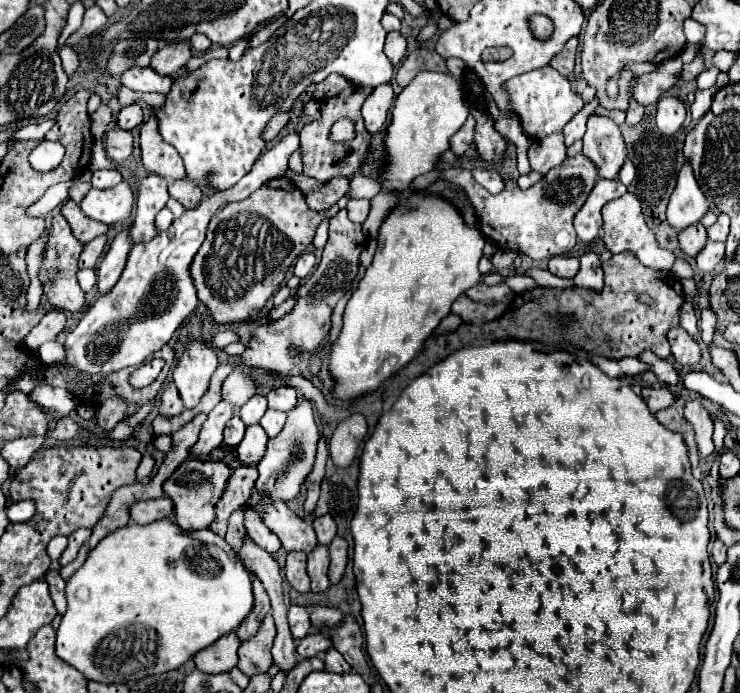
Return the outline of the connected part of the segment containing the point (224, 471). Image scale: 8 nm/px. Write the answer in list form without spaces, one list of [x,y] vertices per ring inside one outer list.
[[[187,458],[173,474],[171,478],[165,480],[167,486],[167,496],[173,500],[175,504],[175,516],[177,516],[177,524],[191,532],[191,530],[205,530],[211,526],[211,522],[215,520],[215,506],[217,500],[221,500],[223,492],[225,492],[225,484],[229,482],[231,476],[231,468],[223,462],[223,460],[193,460]]]

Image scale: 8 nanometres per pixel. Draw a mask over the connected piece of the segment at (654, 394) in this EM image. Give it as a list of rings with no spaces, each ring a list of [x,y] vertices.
[[[643,388],[641,396],[653,414],[663,408],[669,408],[675,402],[675,396],[667,388]]]

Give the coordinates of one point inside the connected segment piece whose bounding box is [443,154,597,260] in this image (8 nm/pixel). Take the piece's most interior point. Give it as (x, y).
(536, 222)

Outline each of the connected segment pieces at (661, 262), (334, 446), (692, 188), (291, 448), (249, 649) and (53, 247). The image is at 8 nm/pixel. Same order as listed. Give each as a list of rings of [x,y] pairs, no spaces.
[[[623,194],[621,198],[617,200],[611,200],[605,208],[603,208],[603,242],[605,246],[613,252],[613,254],[619,254],[619,252],[633,252],[641,264],[649,266],[649,268],[657,268],[657,270],[671,270],[673,262],[675,262],[675,256],[673,252],[669,250],[663,250],[657,246],[657,240],[655,240],[655,234],[649,230],[649,226],[645,224],[645,218],[643,218],[643,212],[641,212],[641,202],[631,194]]]
[[[351,414],[349,418],[341,420],[329,440],[329,450],[331,450],[333,462],[337,466],[349,466],[357,454],[359,444],[363,442],[365,434],[367,434],[365,416]]]
[[[687,160],[677,176],[677,186],[667,204],[667,220],[675,230],[683,230],[699,222],[707,210],[709,210],[709,202],[705,200],[693,176],[693,168]]]
[[[301,400],[297,408],[287,412],[287,422],[285,428],[267,442],[267,452],[257,464],[259,478],[255,482],[257,492],[265,492],[265,496],[281,502],[289,502],[299,496],[301,486],[305,484],[307,476],[311,474],[313,460],[315,460],[315,450],[317,450],[317,440],[319,440],[319,430],[313,418],[313,406],[309,400]]]
[[[269,614],[261,622],[261,628],[257,630],[257,636],[251,636],[249,640],[245,640],[241,644],[237,668],[247,676],[267,672],[271,662],[273,662],[273,658],[271,658],[273,638],[275,638],[275,624],[273,624],[273,616]]]
[[[61,214],[51,216],[49,224],[49,240],[43,252],[43,264],[39,272],[39,280],[43,286],[43,302],[55,310],[77,312],[83,306],[83,290],[77,284],[77,260],[83,250],[83,244],[73,236],[67,220]]]

